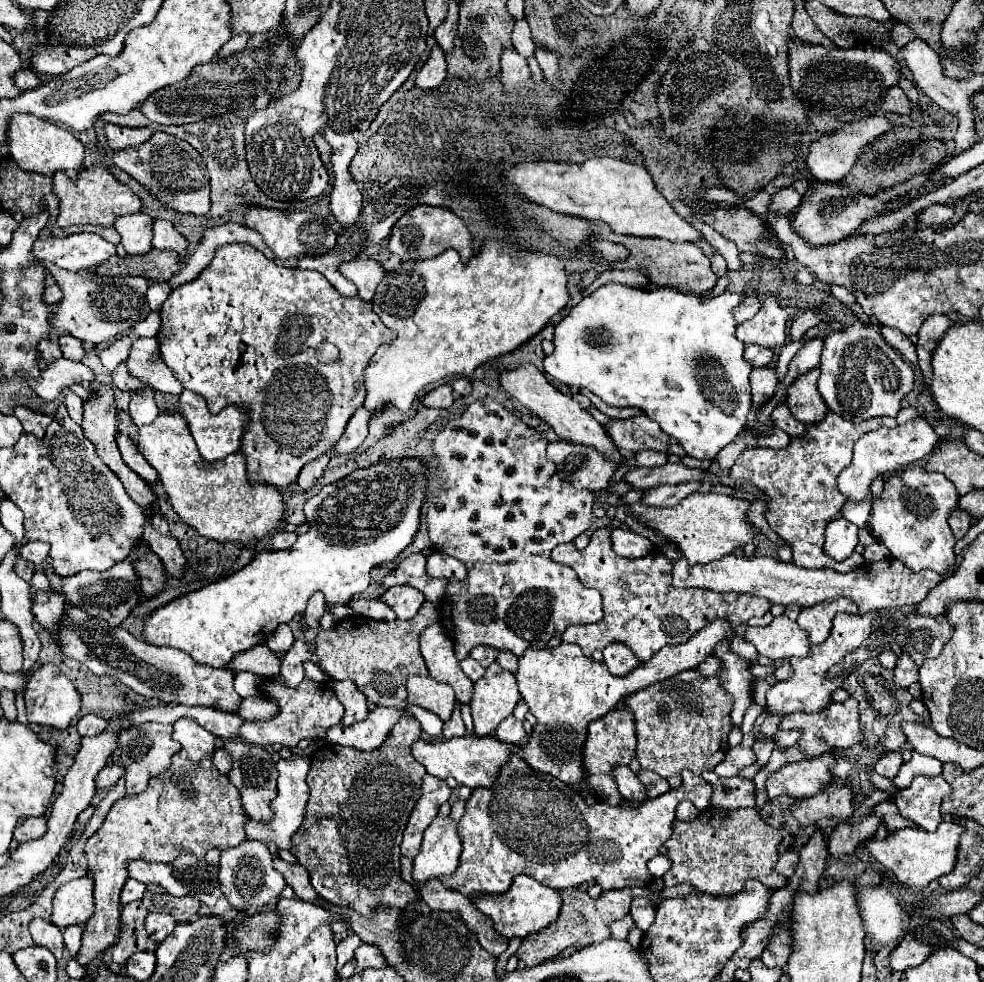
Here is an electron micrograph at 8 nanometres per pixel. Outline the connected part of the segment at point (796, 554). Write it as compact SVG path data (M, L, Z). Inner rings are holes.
M828 412L826 418L814 426L808 426L802 438L792 438L792 442L782 450L772 448L748 448L744 450L732 466L730 480L738 484L754 484L762 488L770 498L764 518L770 528L792 546L793 562L804 568L834 568L838 572L850 572L864 564L864 556L854 554L842 564L834 564L828 556L822 554L824 532L828 522L840 514L846 504L842 492L836 488L836 476L852 462L852 448L856 440L882 426L896 428L894 418L872 418L866 422L850 422L834 412Z

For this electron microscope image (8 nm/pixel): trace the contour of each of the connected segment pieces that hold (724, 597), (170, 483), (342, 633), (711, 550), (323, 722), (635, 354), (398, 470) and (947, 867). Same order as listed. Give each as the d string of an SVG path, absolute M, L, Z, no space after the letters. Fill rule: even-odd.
M610 528L594 530L584 550L576 550L572 542L566 542L558 544L550 556L558 564L574 568L582 586L596 588L602 594L604 618L596 624L572 626L562 634L562 642L578 644L584 656L592 656L608 644L620 642L626 644L640 662L646 662L666 644L684 644L714 618L726 618L738 626L752 616L764 616L772 606L768 600L752 594L716 594L706 588L674 588L674 560L666 560L662 552L644 558L622 558L612 552Z
M160 412L152 424L138 428L134 444L148 464L158 470L174 512L202 536L216 542L228 540L248 546L252 540L262 542L280 530L284 522L284 500L280 492L268 484L248 484L242 452L206 464L180 412Z
M428 600L412 620L386 622L366 616L348 616L342 622L336 622L332 630L320 630L316 634L318 666L334 680L352 678L369 703L384 707L404 707L406 680L412 674L428 674L426 662L420 654L420 634L436 622L440 622L438 608Z
M690 494L678 506L672 508L650 508L640 502L628 506L634 514L648 522L650 528L660 530L666 538L678 544L688 564L708 564L710 560L718 560L720 556L728 556L746 544L758 544L760 530L756 530L748 520L750 502L724 494Z
M276 676L266 678L266 682L262 684L262 692L270 698L274 698L280 706L280 714L274 716L272 720L258 720L258 722L244 722L244 726L240 728L240 738L250 742L250 744L258 744L258 746L272 746L274 744L284 744L288 748L294 748L300 740L304 738L324 738L326 732L340 724L342 714L344 714L344 706L338 702L336 694L332 692L330 684L316 684L312 680L302 680L298 688L284 688Z
M608 282L582 298L570 314L556 324L554 352L544 358L544 370L554 380L588 388L610 406L634 406L648 418L656 420L660 430L676 438L688 456L712 460L726 444L730 444L746 426L750 402L750 364L744 360L744 344L736 338L736 322L732 308L740 304L742 294L724 292L710 302L700 302L694 294L672 288L640 290L624 284ZM594 334L602 334L602 342L592 342Z
M416 458L384 460L368 468L356 470L350 476L326 484L318 496L312 496L304 504L308 532L300 534L296 544L288 550L258 552L250 564L242 570L208 584L200 590L188 592L166 606L156 608L144 620L144 640L156 646L170 646L184 650L198 664L224 668L238 652L244 652L256 644L264 644L266 638L292 616L302 614L308 598L314 592L324 592L328 604L346 604L354 594L364 592L370 584L370 568L382 562L394 560L416 536L420 528L420 512L428 492L428 464Z
M948 818L938 826L936 832L924 832L922 828L904 828L896 830L894 834L888 834L884 840L868 838L864 840L864 846L878 862L890 868L902 884L912 888L926 888L932 880L938 880L940 876L946 876L954 870L962 834L964 828Z

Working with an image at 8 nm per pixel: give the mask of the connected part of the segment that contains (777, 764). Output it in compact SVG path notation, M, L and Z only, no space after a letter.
M775 745L768 763L763 768L758 770L756 776L754 776L756 796L758 796L758 792L760 792L760 794L764 792L764 782L766 782L766 778L768 778L772 772L776 772L778 768L786 766L787 760L785 758L785 752L786 748Z

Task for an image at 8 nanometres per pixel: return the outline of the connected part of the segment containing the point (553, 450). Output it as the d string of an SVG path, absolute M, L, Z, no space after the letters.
M550 442L548 460L556 464L562 480L572 484L576 490L602 490L608 488L616 466L590 450L588 446L570 442Z

